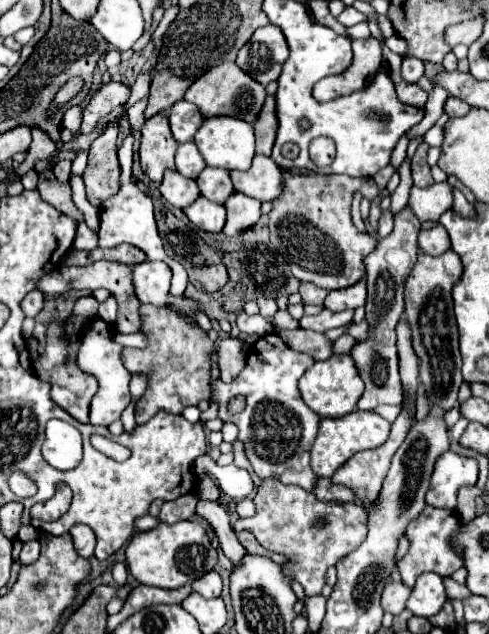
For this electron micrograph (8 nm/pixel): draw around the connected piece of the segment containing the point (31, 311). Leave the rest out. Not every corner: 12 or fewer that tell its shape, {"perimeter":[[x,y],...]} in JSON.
{"perimeter":[[40,290],[28,292],[22,300],[24,314],[34,318],[44,306]]}

